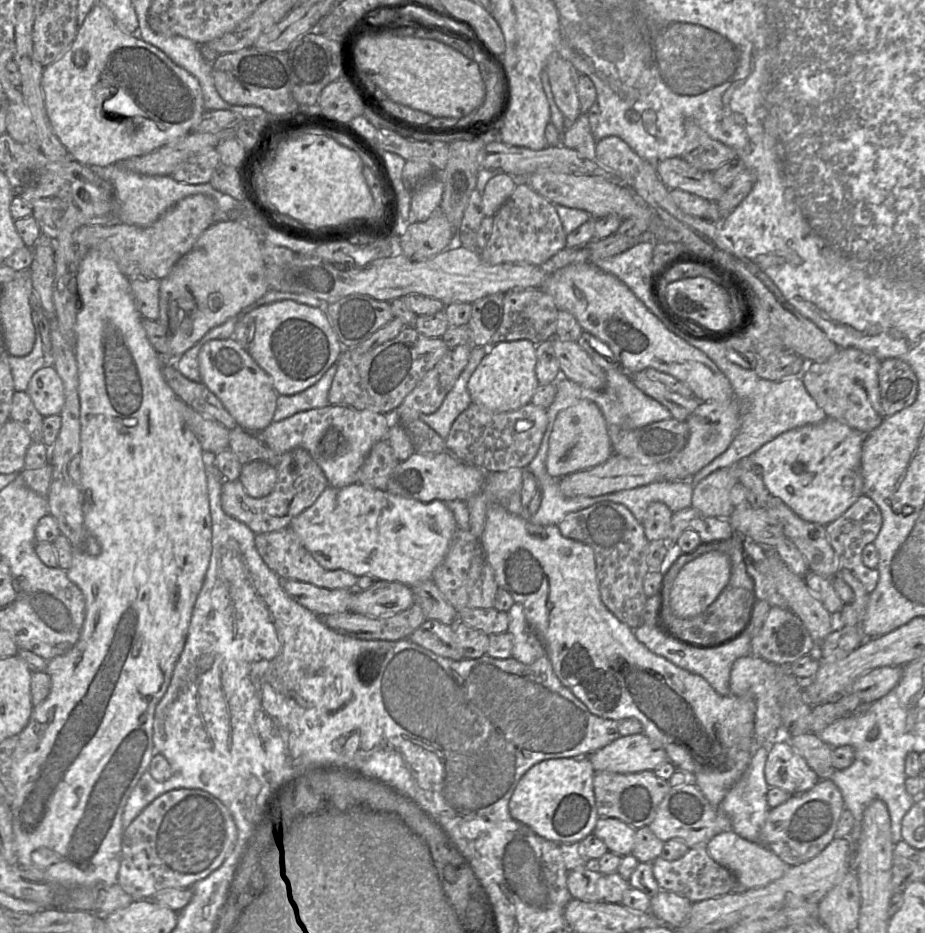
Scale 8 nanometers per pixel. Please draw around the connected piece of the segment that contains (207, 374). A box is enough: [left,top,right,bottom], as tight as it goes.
[198,338,278,433]

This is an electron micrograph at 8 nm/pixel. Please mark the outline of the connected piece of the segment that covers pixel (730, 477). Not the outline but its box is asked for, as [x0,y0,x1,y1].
[691,465,738,519]

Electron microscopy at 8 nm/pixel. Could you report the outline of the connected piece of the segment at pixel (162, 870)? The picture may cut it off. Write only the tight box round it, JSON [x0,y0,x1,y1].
[117,789,238,899]

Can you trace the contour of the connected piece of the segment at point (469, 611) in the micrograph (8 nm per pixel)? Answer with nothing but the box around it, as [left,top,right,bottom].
[458,608,509,635]

